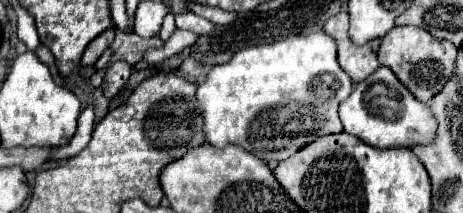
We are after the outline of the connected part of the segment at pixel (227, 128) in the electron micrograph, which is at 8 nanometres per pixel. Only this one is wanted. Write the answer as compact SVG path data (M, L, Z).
M327 32L291 34L283 40L263 46L249 46L239 50L231 62L217 64L203 84L197 86L197 100L203 108L207 142L215 148L239 144L247 152L263 160L287 160L299 148L317 140L319 136L343 132L337 108L353 90L349 74L337 64L337 44Z

